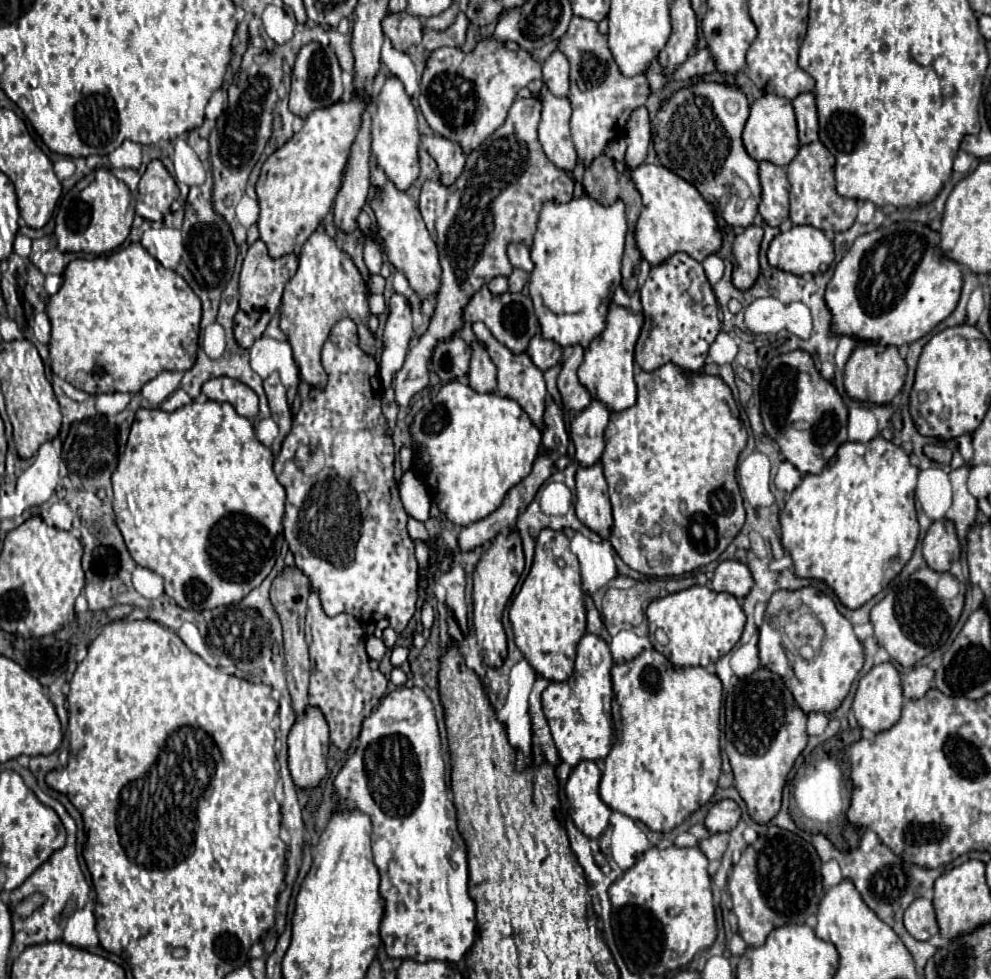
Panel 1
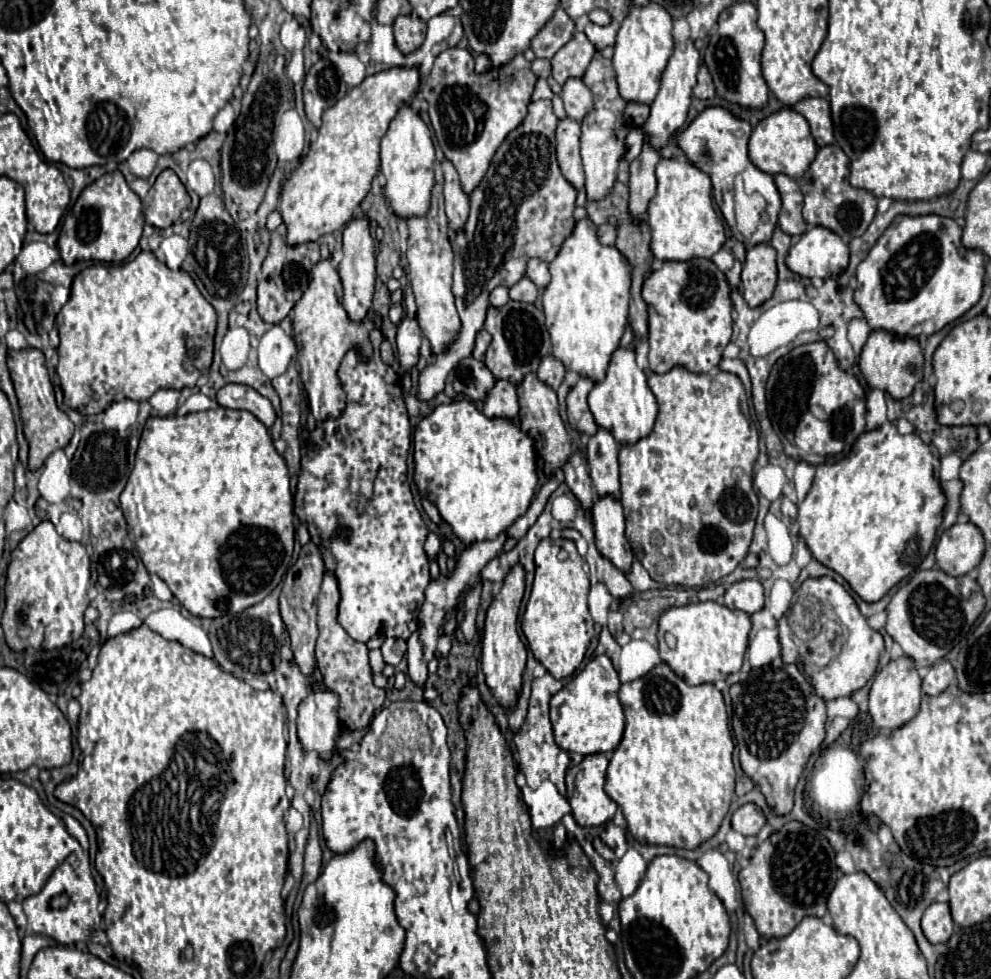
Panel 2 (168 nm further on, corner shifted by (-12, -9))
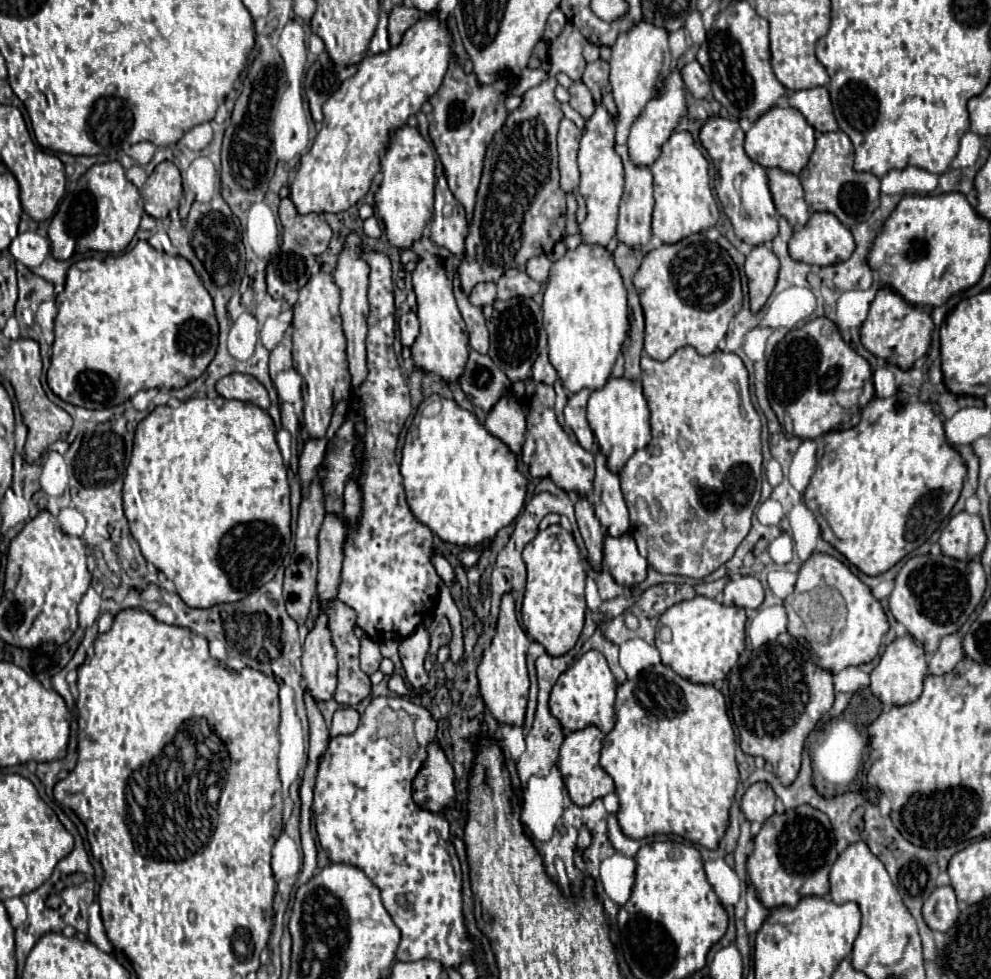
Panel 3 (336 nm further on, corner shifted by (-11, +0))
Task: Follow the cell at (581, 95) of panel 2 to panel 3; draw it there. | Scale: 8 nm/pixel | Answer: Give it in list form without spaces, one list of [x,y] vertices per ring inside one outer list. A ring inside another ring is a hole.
[[[574,81],[568,93],[570,93],[570,101],[568,101],[570,107],[574,107],[584,119],[588,119],[594,113],[594,101],[588,87],[582,81]]]

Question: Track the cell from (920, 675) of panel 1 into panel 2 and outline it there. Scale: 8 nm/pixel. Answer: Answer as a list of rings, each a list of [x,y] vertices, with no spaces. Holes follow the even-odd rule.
[[[939,660],[939,662],[935,662],[929,668],[929,672],[923,678],[923,694],[937,696],[953,682],[955,682],[955,668],[953,668],[953,664],[949,660]]]

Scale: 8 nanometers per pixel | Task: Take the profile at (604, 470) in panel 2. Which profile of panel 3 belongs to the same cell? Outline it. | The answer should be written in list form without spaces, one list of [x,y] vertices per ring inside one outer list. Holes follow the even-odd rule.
[[[600,449],[594,453],[594,459],[596,459],[596,477],[590,501],[594,503],[596,517],[600,519],[608,535],[616,537],[628,533],[630,523],[628,523],[628,509],[620,491],[620,477],[608,469],[606,455],[602,455]]]

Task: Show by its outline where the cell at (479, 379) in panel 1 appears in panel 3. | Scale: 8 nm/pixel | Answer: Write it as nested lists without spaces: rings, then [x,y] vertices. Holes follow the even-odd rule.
[[[502,395],[496,405],[488,411],[486,429],[502,439],[514,453],[520,455],[520,447],[524,443],[524,431],[526,431],[526,419],[524,413],[516,401],[514,395]]]

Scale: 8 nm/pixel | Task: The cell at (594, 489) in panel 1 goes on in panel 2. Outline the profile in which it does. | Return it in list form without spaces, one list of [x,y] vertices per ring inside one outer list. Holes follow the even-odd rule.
[[[611,496],[597,498],[593,506],[593,528],[599,552],[623,574],[631,572],[633,550],[625,536],[623,508]]]

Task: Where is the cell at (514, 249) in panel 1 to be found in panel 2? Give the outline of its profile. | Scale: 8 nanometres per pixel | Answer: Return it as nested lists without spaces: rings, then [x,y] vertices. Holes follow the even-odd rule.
[[[537,258],[529,260],[529,264],[527,264],[527,278],[533,280],[539,288],[545,288],[545,286],[549,284],[549,280],[551,280],[551,276],[549,276],[549,268],[547,268],[547,262],[537,260]]]

